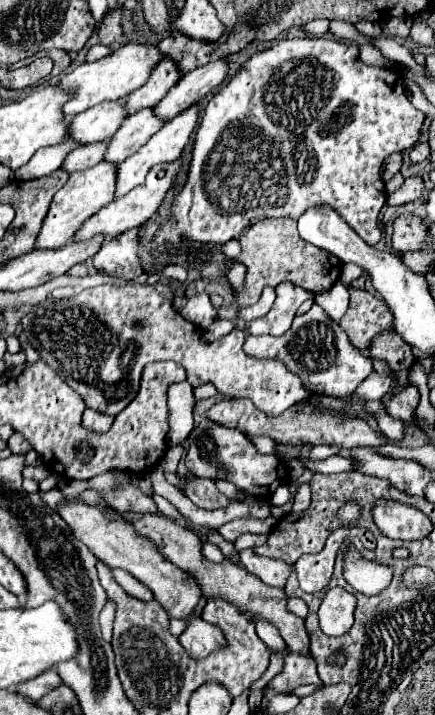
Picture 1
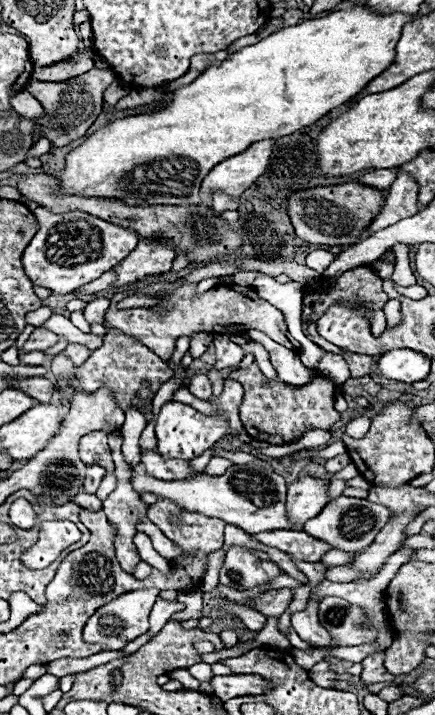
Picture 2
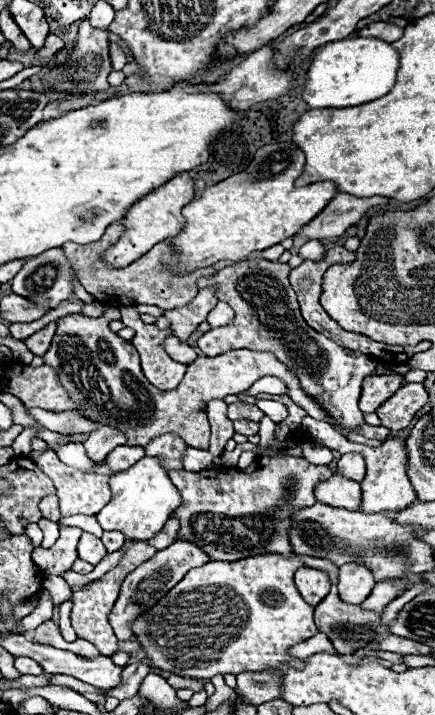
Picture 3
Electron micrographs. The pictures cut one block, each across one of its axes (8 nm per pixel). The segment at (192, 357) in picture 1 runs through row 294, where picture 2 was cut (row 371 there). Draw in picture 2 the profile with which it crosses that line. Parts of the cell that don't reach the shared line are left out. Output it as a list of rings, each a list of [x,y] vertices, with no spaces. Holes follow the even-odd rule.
[[[110,328],[108,334],[104,336],[104,346],[94,350],[90,354],[90,358],[78,366],[76,370],[76,380],[80,382],[86,382],[86,384],[78,384],[76,386],[76,392],[86,392],[86,394],[92,394],[96,390],[100,390],[102,386],[106,386],[112,394],[112,398],[116,400],[118,408],[122,408],[122,412],[128,412],[132,406],[136,410],[140,410],[146,420],[150,422],[152,420],[152,402],[142,402],[138,400],[138,392],[142,390],[144,384],[150,384],[150,392],[152,396],[156,394],[156,390],[168,382],[170,378],[174,376],[174,370],[164,362],[160,360],[154,352],[150,352],[144,344],[136,342],[134,338],[122,334],[120,330],[114,330]]]

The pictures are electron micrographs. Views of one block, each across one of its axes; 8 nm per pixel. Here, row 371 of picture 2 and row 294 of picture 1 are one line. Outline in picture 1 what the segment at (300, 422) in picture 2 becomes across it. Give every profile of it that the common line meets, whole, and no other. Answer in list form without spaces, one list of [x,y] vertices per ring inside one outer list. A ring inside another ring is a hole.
[[[264,218],[252,224],[240,236],[242,254],[240,262],[246,264],[246,288],[244,292],[236,292],[240,306],[250,306],[260,298],[264,286],[278,286],[280,282],[292,282],[302,286],[308,292],[324,292],[328,290],[340,276],[342,262],[332,258],[326,250],[318,250],[316,246],[304,242],[296,234],[296,222],[292,218]]]

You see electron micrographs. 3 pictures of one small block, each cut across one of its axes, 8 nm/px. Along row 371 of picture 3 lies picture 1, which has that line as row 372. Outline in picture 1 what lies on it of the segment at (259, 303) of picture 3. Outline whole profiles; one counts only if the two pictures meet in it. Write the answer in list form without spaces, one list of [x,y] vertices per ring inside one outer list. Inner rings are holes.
[[[316,304],[306,314],[296,316],[292,328],[280,338],[248,336],[244,342],[244,352],[254,358],[276,358],[284,362],[290,372],[298,374],[304,388],[316,396],[348,396],[374,372],[372,362],[350,344],[338,322]]]

